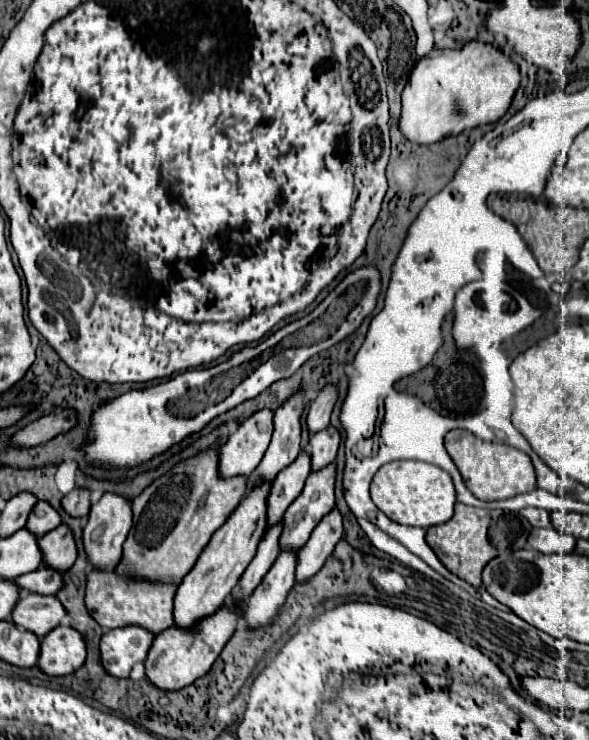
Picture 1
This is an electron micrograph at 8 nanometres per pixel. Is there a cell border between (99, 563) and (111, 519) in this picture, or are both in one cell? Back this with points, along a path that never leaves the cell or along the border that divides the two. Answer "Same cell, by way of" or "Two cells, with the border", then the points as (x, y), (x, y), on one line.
Same cell, by way of (107, 542)

